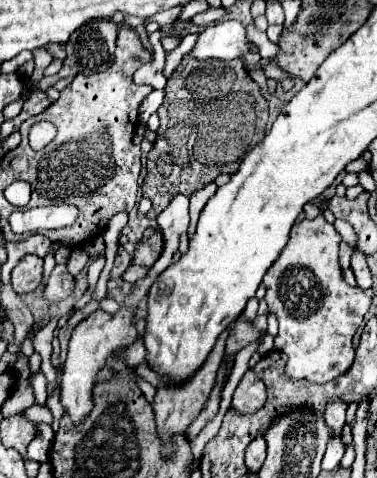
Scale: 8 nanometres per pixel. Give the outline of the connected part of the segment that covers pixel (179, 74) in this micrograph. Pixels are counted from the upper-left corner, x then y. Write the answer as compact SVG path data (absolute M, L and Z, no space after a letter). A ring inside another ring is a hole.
M186 54L180 66L174 70L166 84L166 96L158 108L160 128L156 130L154 148L148 154L148 176L142 184L142 196L152 202L146 218L156 220L158 214L168 206L174 194L192 196L196 190L214 182L220 174L234 174L244 160L244 156L264 140L266 122L268 122L268 102L262 98L258 84L250 78L244 62L240 58L232 62L220 60L196 60L192 54Z

